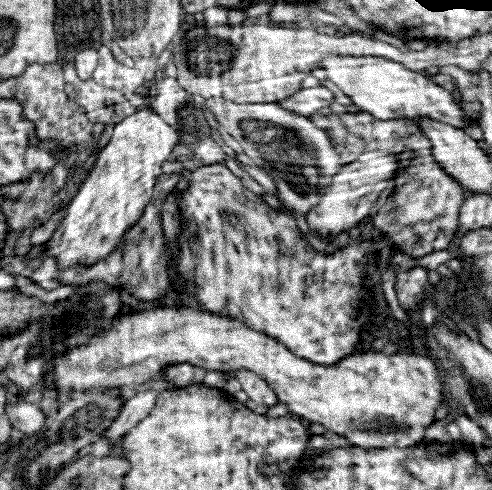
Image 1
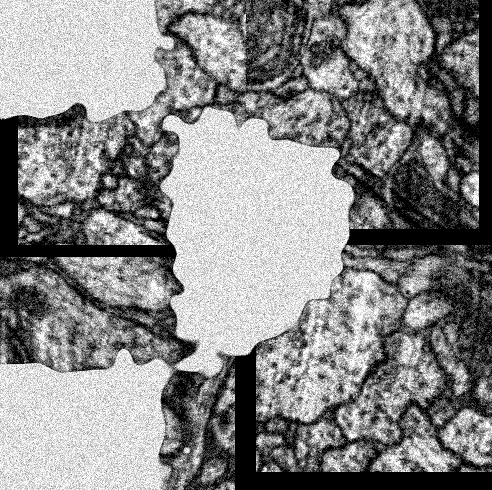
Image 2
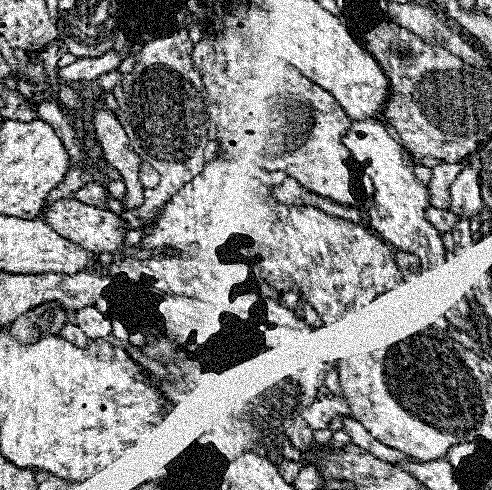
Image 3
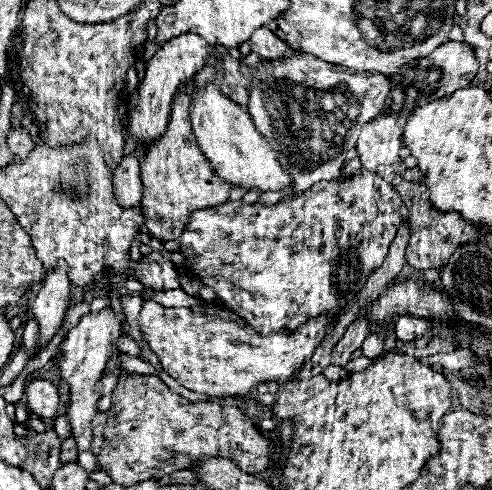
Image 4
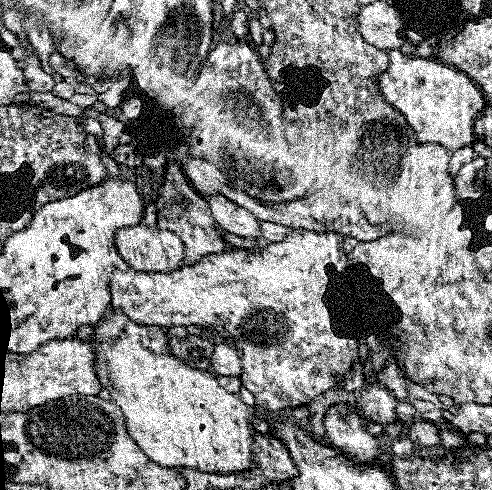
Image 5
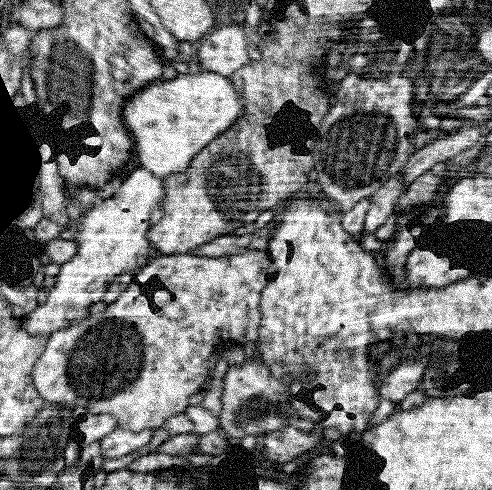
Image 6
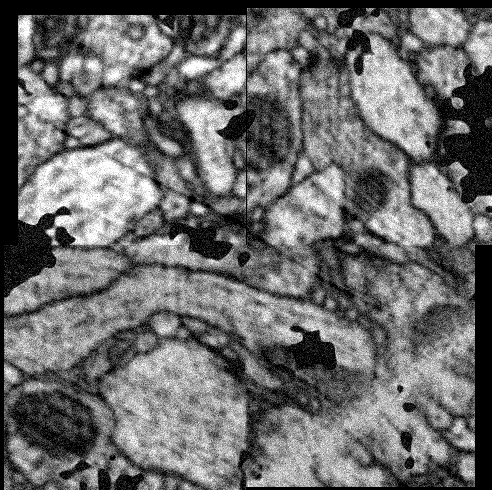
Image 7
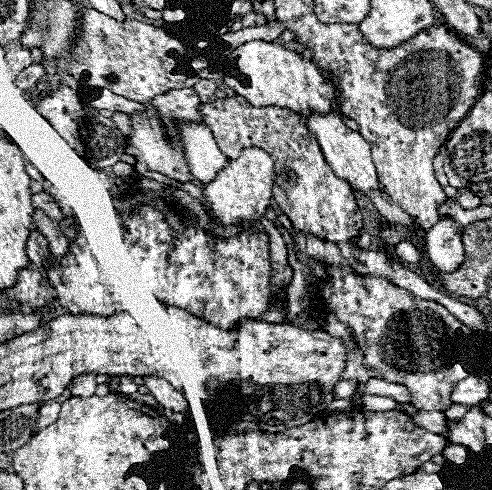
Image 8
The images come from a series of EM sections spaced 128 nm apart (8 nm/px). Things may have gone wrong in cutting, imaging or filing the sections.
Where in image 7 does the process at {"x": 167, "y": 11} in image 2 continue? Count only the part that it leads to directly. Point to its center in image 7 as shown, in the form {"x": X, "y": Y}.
{"x": 433, "y": 194}

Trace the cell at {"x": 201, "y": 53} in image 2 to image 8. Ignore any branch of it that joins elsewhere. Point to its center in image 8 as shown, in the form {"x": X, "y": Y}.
{"x": 240, "y": 195}

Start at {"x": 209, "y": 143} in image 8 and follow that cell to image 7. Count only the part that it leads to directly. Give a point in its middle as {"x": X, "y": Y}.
{"x": 304, "y": 168}

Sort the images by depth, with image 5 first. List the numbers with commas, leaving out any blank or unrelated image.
5, 6, 3, 7, 8, 1, 4, 2

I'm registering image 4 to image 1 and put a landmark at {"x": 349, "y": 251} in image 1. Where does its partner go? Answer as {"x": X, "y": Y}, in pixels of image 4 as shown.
{"x": 252, "y": 223}

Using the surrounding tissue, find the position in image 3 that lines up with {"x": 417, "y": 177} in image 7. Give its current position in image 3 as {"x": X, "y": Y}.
{"x": 346, "y": 114}

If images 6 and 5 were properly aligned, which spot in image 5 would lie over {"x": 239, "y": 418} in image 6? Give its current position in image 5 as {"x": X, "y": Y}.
{"x": 384, "y": 402}

